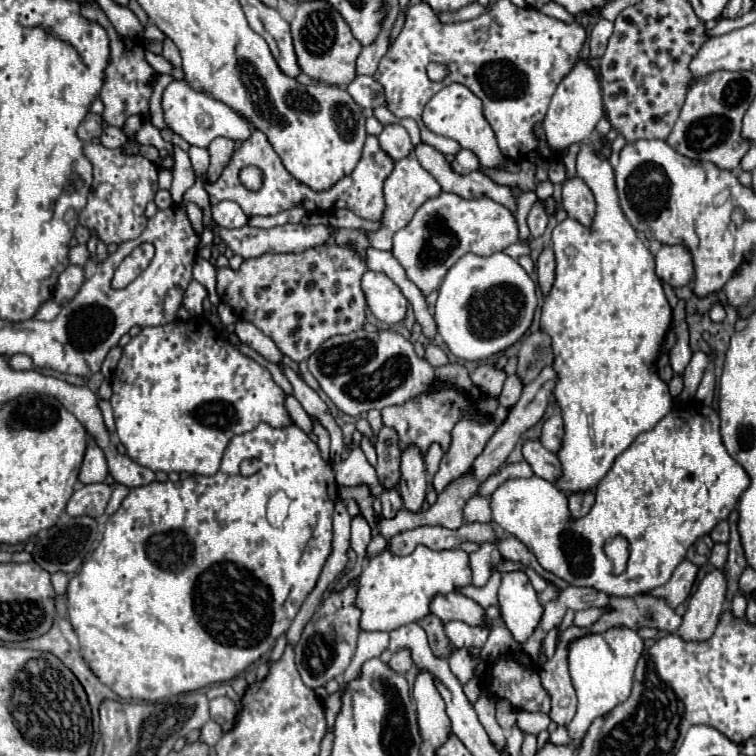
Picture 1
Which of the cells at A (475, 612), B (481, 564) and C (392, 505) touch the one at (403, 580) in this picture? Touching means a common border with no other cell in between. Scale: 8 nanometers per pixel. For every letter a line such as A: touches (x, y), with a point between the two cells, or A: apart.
A: touches (441, 594)
B: touches (470, 568)
C: apart

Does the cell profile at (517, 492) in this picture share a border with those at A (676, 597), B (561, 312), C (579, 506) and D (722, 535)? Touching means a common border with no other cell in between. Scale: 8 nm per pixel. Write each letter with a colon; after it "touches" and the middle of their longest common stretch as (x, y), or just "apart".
A: touches (669, 577)
B: touches (629, 446)
C: touches (582, 516)
D: touches (716, 524)

